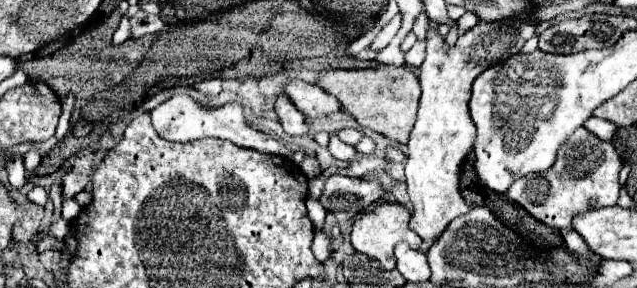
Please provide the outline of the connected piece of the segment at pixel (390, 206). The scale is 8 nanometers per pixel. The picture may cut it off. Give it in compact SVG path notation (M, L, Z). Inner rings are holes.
M379 203L365 211L355 223L351 231L351 245L359 251L365 253L371 259L377 259L385 269L395 267L395 257L393 257L393 247L397 241L407 241L411 249L419 249L421 241L419 235L409 229L409 209L403 203Z

